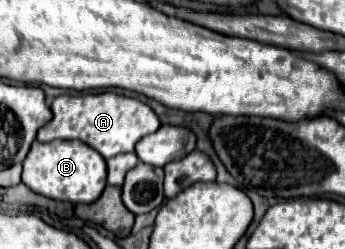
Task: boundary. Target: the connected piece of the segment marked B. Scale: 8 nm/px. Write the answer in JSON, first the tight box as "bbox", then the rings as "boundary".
{"bbox":[22,142,106,204],"boundary":[[[34,142],[26,160],[24,160],[24,172],[22,182],[36,194],[48,196],[52,200],[60,202],[72,202],[72,204],[92,204],[100,198],[102,190],[106,188],[106,160],[94,152],[88,144],[82,142]]]}

